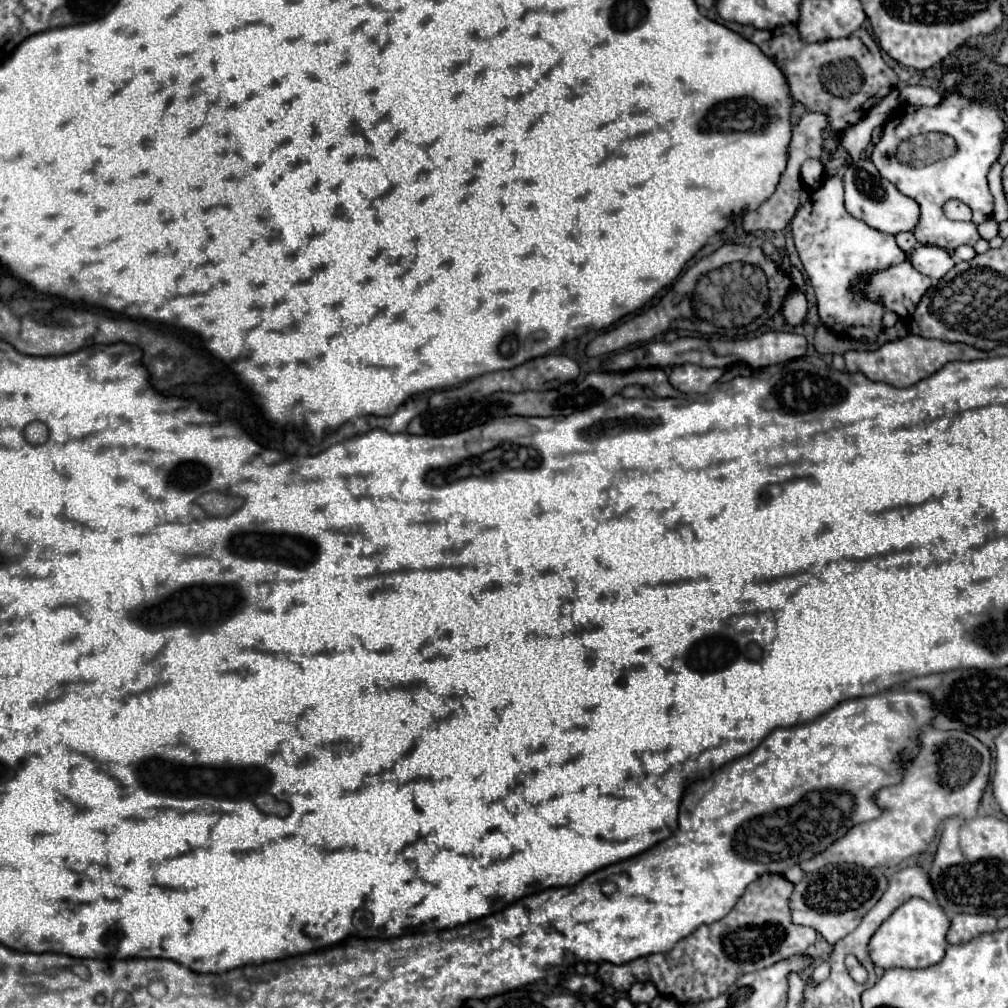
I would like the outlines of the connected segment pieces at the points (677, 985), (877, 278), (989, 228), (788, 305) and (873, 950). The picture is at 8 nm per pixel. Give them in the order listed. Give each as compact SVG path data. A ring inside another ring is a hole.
M764 873L758 881L746 887L734 909L712 925L698 927L692 935L678 941L672 951L638 957L624 965L602 963L598 979L626 993L634 981L654 981L662 995L674 997L680 1003L700 1003L722 995L740 975L760 971L792 955L802 955L816 939L816 931L792 925L788 917L788 897L792 883L780 875Z
M902 261L890 269L870 273L864 279L864 297L882 303L902 319L908 319L912 309L916 309L916 301L928 291L928 285L930 277L916 273L908 261Z
M988 219L988 221L984 221L982 225L978 225L978 233L980 233L980 237L982 237L982 239L990 241L992 237L996 237L996 235L998 235L998 223L996 223L996 221L992 221L992 219Z
M796 289L792 293L788 293L782 301L782 309L780 309L784 321L792 327L798 327L804 323L804 317L808 313L808 303L806 303L806 295L802 289Z
M912 897L902 903L872 935L868 943L868 955L874 965L882 969L906 967L906 969L924 969L938 963L946 953L946 931L948 917L944 909L936 903L928 903L924 899Z

